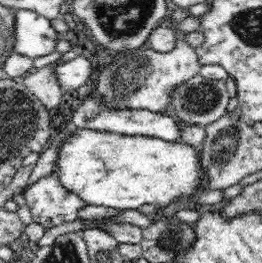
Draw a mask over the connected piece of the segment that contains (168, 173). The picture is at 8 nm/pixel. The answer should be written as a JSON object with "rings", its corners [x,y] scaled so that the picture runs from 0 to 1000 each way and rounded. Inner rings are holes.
{"rings":[[[305,490],[256,517],[240,551],[225,559],[218,589],[218,643],[233,707],[248,722],[286,734],[328,779],[378,779],[424,795],[523,798],[553,772],[584,772],[592,787],[637,787],[645,772],[683,753],[729,749],[763,734],[782,703],[790,669],[775,662],[760,616],[760,574],[718,548],[626,536],[599,521],[531,513],[477,517],[454,506],[351,498]]]}

